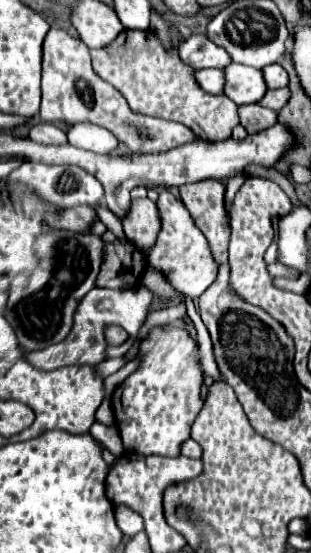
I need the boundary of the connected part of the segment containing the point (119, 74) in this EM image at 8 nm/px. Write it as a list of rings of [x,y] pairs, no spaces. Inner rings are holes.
[[[174,28],[172,40],[174,50],[166,52],[152,30],[124,30],[108,46],[90,50],[94,72],[102,80],[110,82],[126,98],[128,106],[134,112],[186,124],[196,134],[196,138],[202,138],[206,142],[228,140],[232,136],[232,130],[240,124],[236,112],[238,106],[224,94],[214,96],[204,92],[194,80],[194,68],[182,64],[178,58],[178,34]]]

